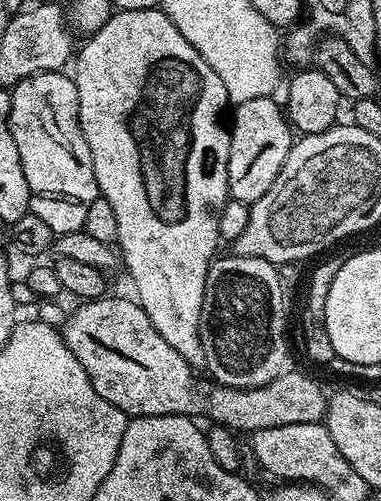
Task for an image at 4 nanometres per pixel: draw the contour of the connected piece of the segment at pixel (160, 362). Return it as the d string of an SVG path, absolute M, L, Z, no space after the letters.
M103 296L100 298L92 298L81 303L82 306L78 311L73 312L69 319L68 327L74 334L78 334L73 339L69 339L68 345L70 351L80 360L80 364L86 370L86 374L90 377L90 383L94 385L94 391L104 400L108 400L108 404L112 404L116 408L120 408L127 414L135 418L151 418L152 416L164 416L165 414L184 414L187 416L199 416L203 414L209 421L214 424L229 426L235 432L253 432L263 430L264 428L276 428L284 424L308 424L309 422L322 422L326 416L326 404L328 401L327 391L322 391L312 379L306 374L297 374L293 368L287 369L280 376L276 376L276 380L272 380L263 386L252 386L249 388L235 388L233 386L219 386L213 381L205 380L198 386L198 382L194 379L195 371L186 363L184 356L180 356L180 352L176 352L176 348L172 348L172 344L168 344L168 340L164 340L164 336L160 336L160 332L156 332L156 328L152 328L152 320L148 320L148 316L144 312L144 308L138 305L133 297L130 298L110 298L111 296Z

